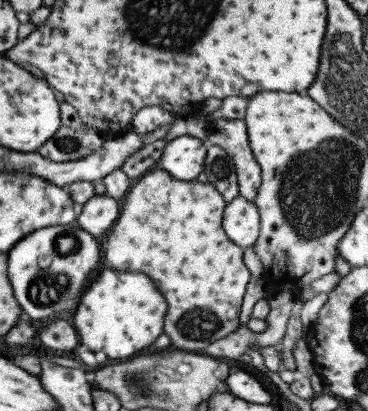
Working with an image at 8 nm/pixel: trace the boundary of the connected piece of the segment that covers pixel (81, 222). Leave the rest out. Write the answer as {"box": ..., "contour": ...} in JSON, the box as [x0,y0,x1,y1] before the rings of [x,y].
{"box":[74,193,118,237],"contour":[[[105,193],[94,195],[82,204],[80,214],[75,217],[74,222],[80,229],[96,237],[109,231],[118,213],[118,205],[114,198]]]}

